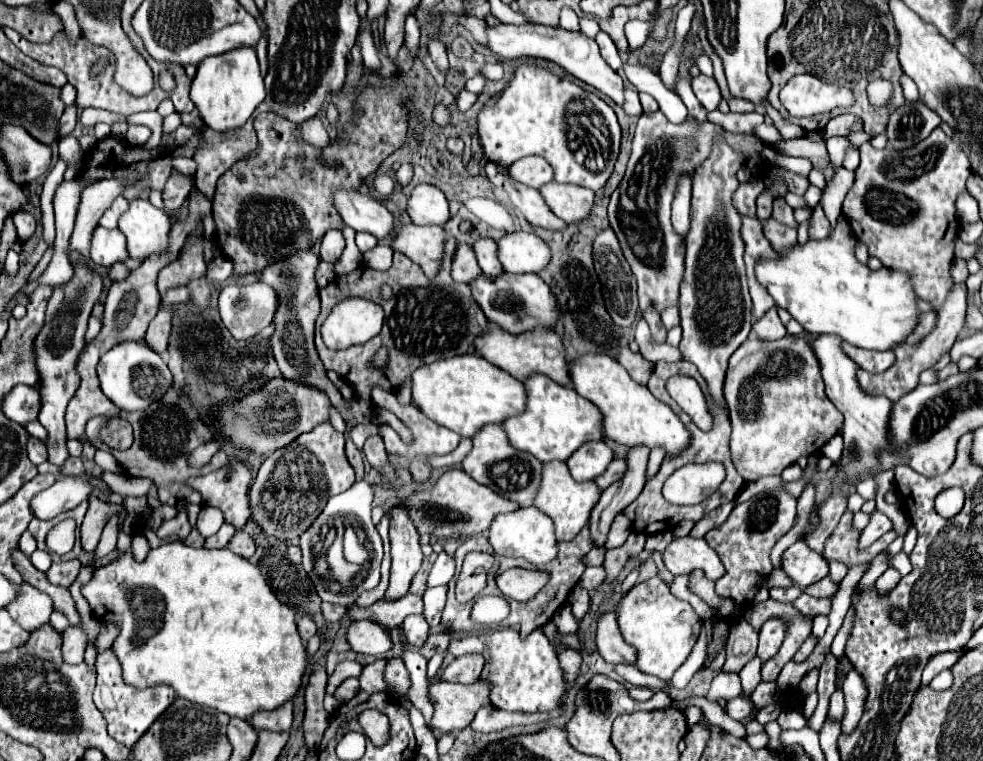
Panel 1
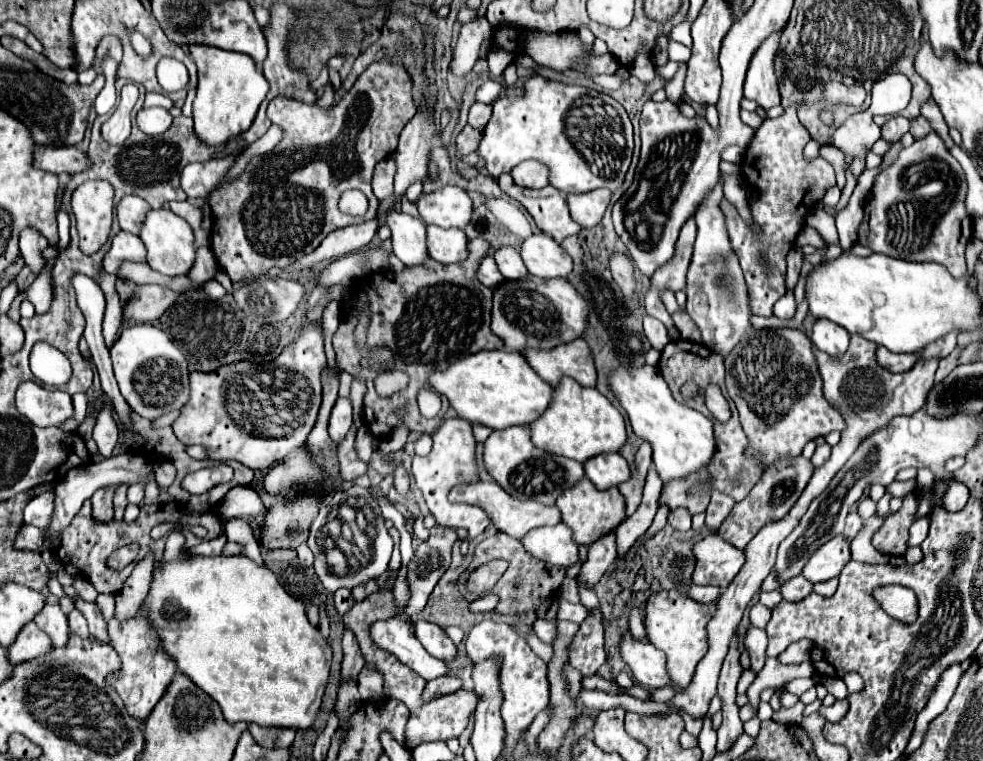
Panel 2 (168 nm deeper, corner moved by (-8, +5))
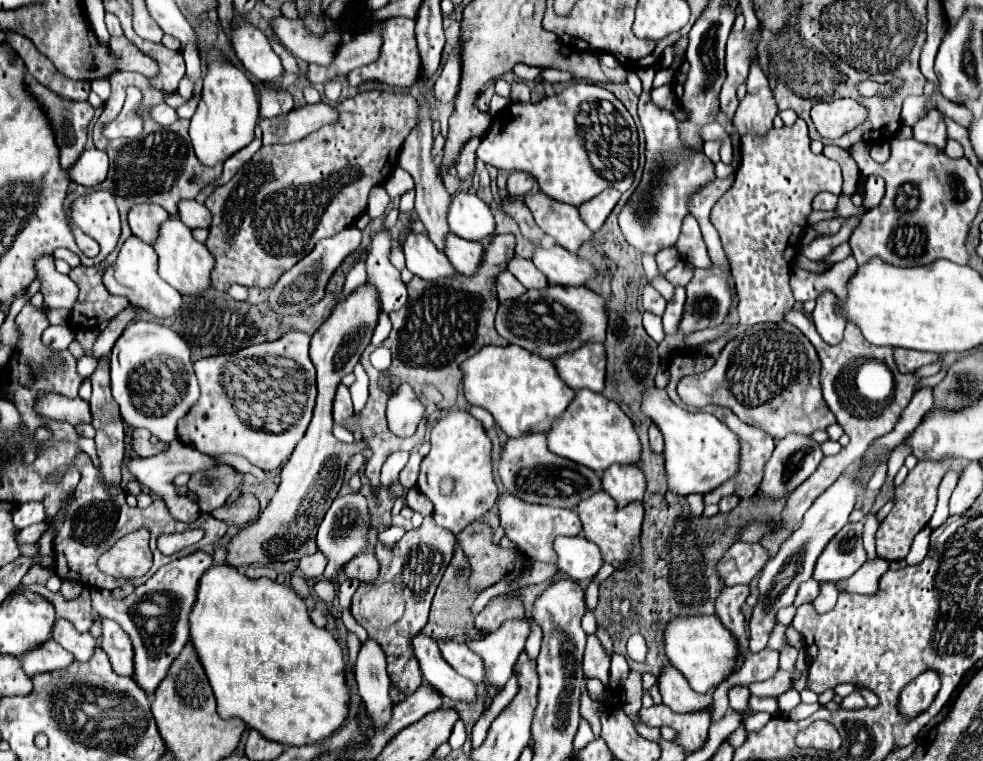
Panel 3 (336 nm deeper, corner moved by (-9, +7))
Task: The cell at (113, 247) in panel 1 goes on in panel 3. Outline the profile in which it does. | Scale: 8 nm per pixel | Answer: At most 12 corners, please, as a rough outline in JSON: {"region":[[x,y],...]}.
{"region":[[134,235],[104,271],[110,293],[156,319],[182,295],[158,275],[156,251]]}

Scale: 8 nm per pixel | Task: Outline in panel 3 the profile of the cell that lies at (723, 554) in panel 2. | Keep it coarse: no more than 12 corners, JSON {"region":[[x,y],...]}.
{"region":[[736,541],[716,571],[724,587],[748,585],[764,569],[762,545]]}

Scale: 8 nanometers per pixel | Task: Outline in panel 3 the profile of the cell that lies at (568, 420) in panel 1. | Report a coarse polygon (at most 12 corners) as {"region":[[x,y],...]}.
{"region":[[576,391],[546,431],[552,453],[602,473],[634,465],[640,441],[628,415]]}

